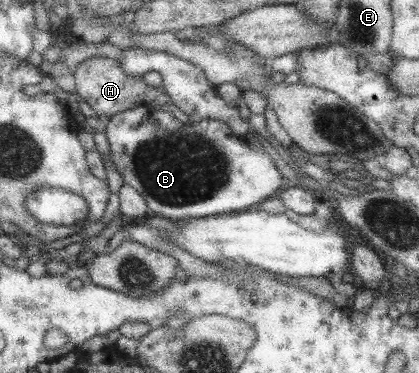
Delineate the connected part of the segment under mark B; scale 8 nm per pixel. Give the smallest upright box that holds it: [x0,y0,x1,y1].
[103,104,286,220]

